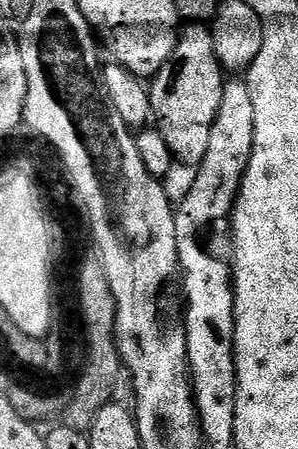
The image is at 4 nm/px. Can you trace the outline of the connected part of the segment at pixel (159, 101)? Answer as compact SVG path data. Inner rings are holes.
M187 22L180 27L179 36L175 40L173 46L173 54L165 62L165 66L161 66L159 73L154 76L150 81L149 91L151 93L151 114L153 117L154 127L159 132L161 138L165 140L166 146L171 151L172 157L176 161L179 160L183 164L191 164L190 166L198 166L201 161L205 158L205 150L209 150L209 134L213 130L213 122L217 118L217 110L221 107L221 90L225 83L225 70L219 64L219 59L215 53L215 47L213 46L213 38L211 37L211 29L206 23L203 22Z

